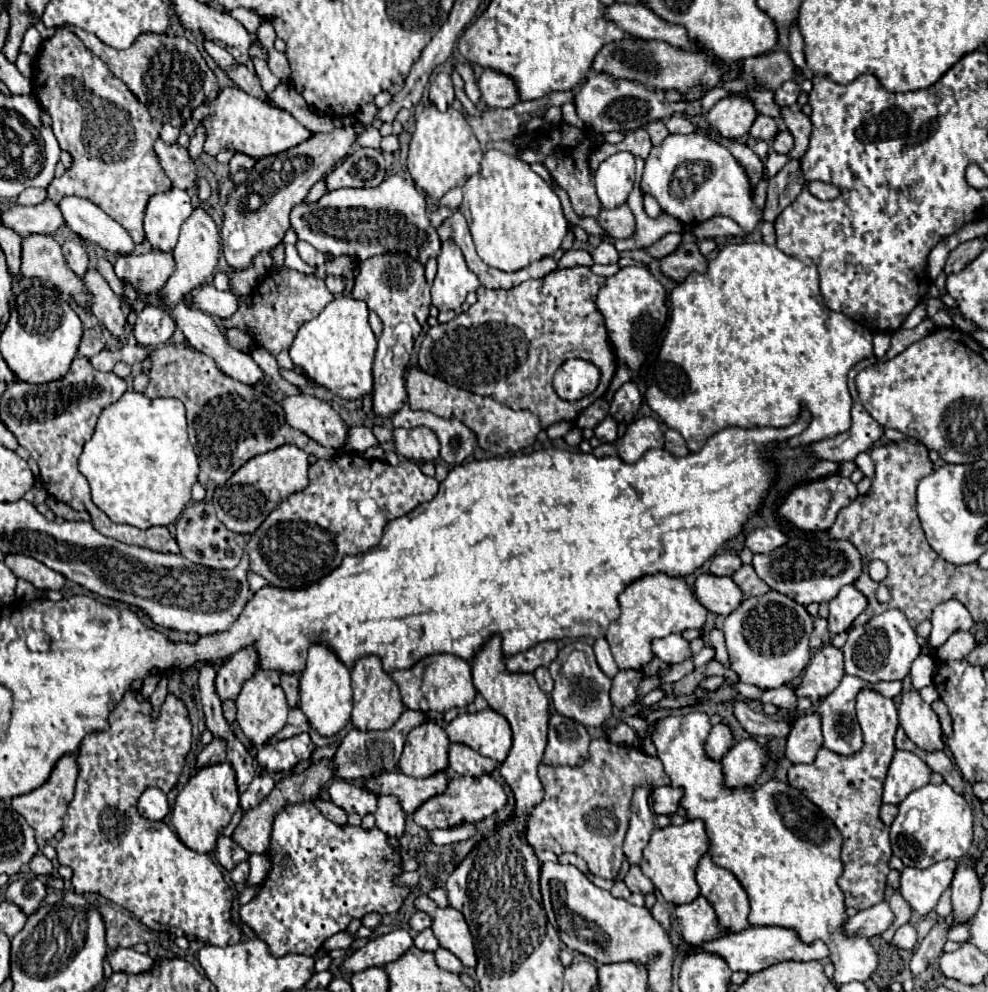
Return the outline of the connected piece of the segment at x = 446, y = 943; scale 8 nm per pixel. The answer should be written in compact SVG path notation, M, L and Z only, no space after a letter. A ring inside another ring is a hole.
M427 896L417 898L415 906L433 918L431 930L439 940L441 948L447 948L449 952L453 952L467 968L475 968L477 964L475 944L467 928L467 922L463 920L463 914L451 906L437 908Z

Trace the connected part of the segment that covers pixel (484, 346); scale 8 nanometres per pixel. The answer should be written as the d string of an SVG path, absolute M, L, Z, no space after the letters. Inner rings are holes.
M573 266L567 270L557 268L539 280L527 280L511 290L487 290L481 286L477 290L477 302L467 312L455 316L447 324L437 324L429 328L419 350L419 368L457 388L507 404L513 410L531 410L539 416L543 430L561 420L575 422L577 414L583 408L587 408L591 402L607 392L617 370L617 358L607 338L605 320L595 304L597 292L603 288L605 282L607 280L593 274L591 268ZM569 358L583 358L601 370L597 390L573 402L561 400L553 390L553 374L557 366L561 366Z

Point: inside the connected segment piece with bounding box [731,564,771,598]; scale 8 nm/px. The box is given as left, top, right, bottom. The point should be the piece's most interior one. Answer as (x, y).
(745, 578)

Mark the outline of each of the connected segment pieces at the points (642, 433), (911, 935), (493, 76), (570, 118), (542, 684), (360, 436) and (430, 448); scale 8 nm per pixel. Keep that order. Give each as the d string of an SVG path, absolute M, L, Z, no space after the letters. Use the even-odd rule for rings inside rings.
M653 418L633 420L625 434L615 440L615 448L625 462L637 462L649 448L663 448L665 438L661 426Z
M903 924L901 928L897 928L893 944L897 948L905 948L905 950L913 950L917 944L917 930L911 924Z
M487 68L479 76L479 88L489 108L511 108L519 102L519 90L511 76Z
M573 102L563 104L563 106L561 106L561 110L563 110L563 118L565 118L565 122L569 122L569 124L573 124L573 126L583 128L583 122L581 122L581 120L577 118L577 114L575 114L575 106L573 106Z
M537 668L537 670L535 670L535 678L537 678L537 682L539 682L539 688L541 688L545 694L551 694L551 690L553 690L553 678L551 678L549 670L547 670L547 668Z
M365 426L349 428L349 440L347 440L349 452L353 452L353 448L373 448L373 446L379 446L379 442L369 428L365 428Z
M425 426L417 428L395 428L397 454L413 462L433 462L439 458L439 440L433 430Z

